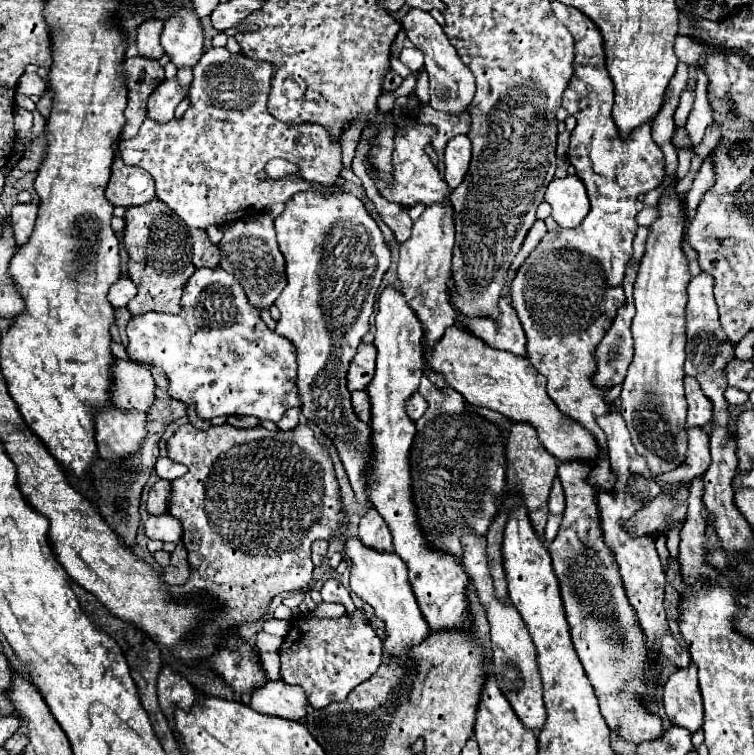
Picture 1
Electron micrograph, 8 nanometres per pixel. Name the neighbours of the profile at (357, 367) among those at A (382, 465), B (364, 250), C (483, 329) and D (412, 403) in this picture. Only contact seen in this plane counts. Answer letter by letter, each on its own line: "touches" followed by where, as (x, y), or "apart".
A: touches (375, 365)
B: touches (349, 368)
C: apart
D: apart

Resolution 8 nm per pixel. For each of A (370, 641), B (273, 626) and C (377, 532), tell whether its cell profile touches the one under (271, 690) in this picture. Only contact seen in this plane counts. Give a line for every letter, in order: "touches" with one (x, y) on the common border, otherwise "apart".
A: touches (301, 687)
B: apart
C: apart

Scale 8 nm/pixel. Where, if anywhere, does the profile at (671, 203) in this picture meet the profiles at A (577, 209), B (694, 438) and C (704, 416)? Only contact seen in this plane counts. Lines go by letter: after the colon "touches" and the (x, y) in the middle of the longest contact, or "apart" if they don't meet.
A: apart
B: touches (683, 460)
C: touches (686, 402)

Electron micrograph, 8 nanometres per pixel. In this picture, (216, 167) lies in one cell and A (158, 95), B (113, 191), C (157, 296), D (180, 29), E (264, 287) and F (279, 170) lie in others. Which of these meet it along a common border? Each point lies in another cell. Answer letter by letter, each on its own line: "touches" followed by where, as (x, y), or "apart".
A: touches (159, 122)
B: touches (139, 167)
C: touches (179, 214)
D: touches (199, 60)
E: touches (241, 217)
F: touches (283, 176)

